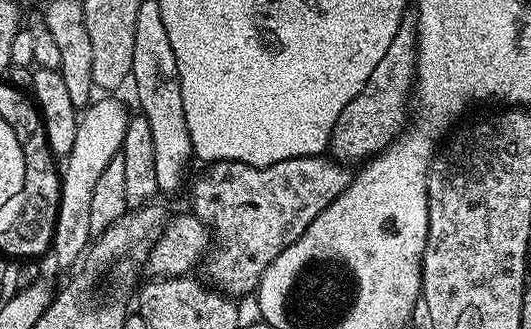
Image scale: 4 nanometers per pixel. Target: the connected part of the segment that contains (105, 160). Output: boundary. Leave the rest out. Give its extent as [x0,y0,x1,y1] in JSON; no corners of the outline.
[50,97,130,267]

